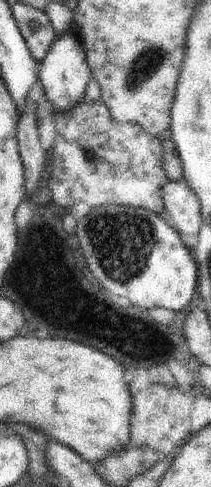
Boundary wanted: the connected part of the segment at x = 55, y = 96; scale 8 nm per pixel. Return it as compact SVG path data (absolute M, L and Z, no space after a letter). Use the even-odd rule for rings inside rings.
M70 28L69 33L65 36L58 34L38 71L38 88L42 91L43 98L51 102L51 106L53 106L52 113L57 115L67 113L78 103L85 101L87 82L91 77L92 74L86 61L83 45L79 38L73 34L73 29Z

